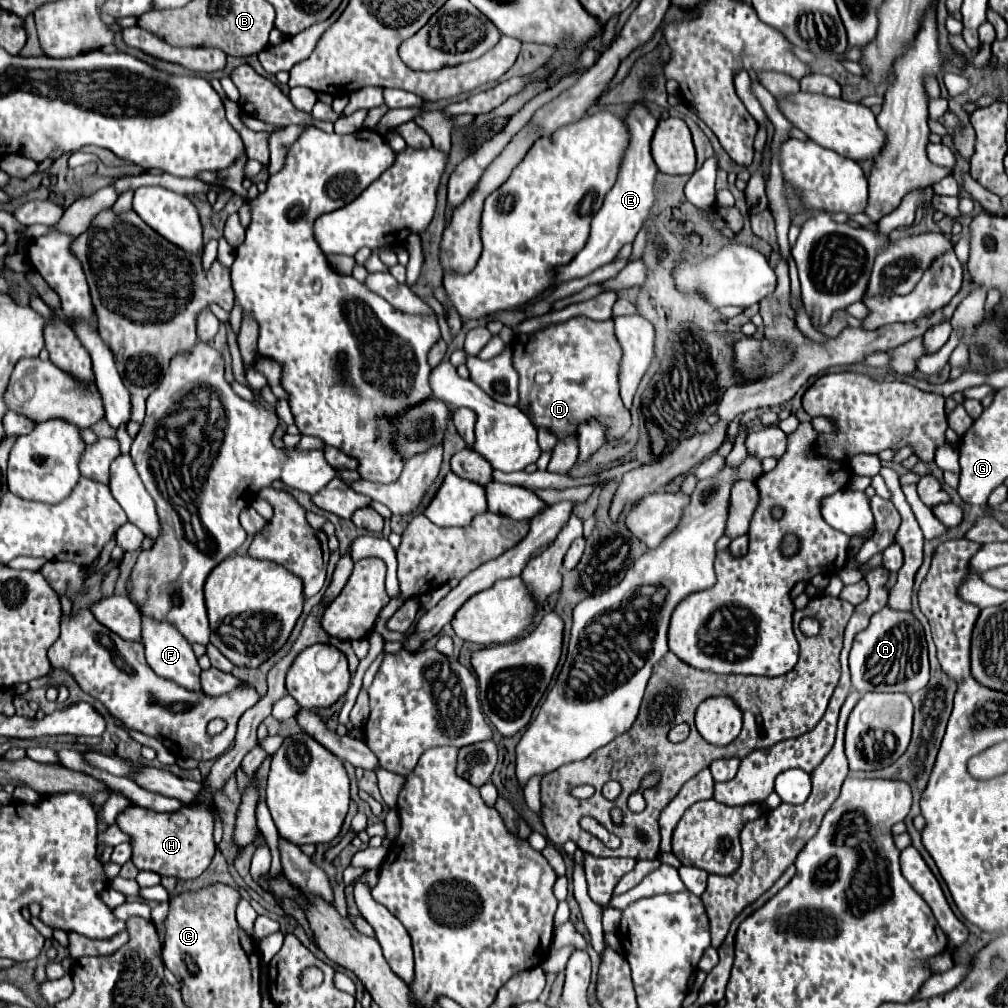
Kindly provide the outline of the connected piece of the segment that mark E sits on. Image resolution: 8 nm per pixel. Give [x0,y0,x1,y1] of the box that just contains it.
[553,104,659,286]

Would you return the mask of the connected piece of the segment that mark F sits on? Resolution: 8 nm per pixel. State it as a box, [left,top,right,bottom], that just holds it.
[143,616,205,692]

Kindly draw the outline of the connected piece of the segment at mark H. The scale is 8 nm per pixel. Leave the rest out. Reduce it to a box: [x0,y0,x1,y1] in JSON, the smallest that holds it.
[117,608,359,880]

